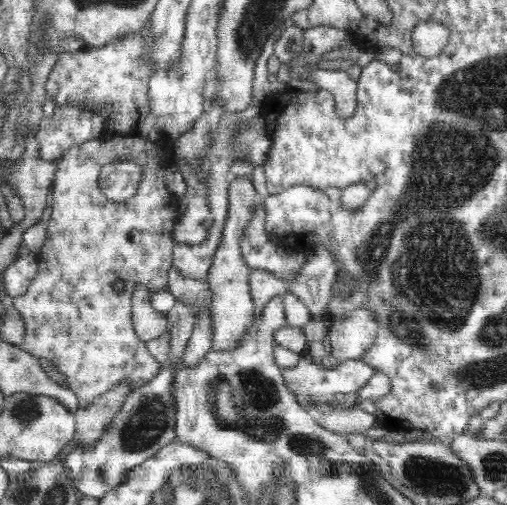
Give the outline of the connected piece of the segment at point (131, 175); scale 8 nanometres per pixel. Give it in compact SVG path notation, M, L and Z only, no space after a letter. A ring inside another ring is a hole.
M135 162L105 164L99 176L99 188L115 202L130 199L138 189L142 168Z

